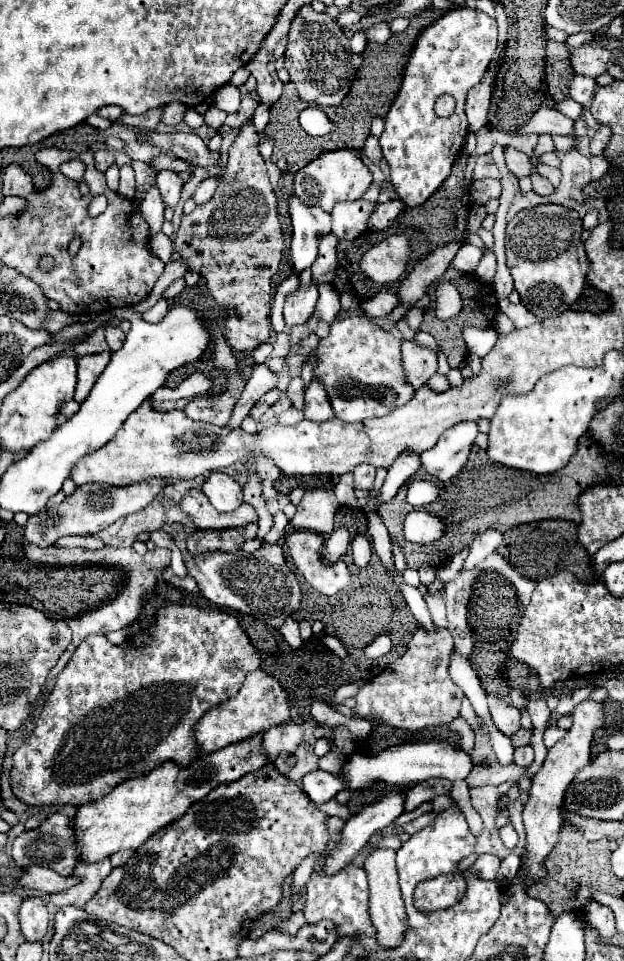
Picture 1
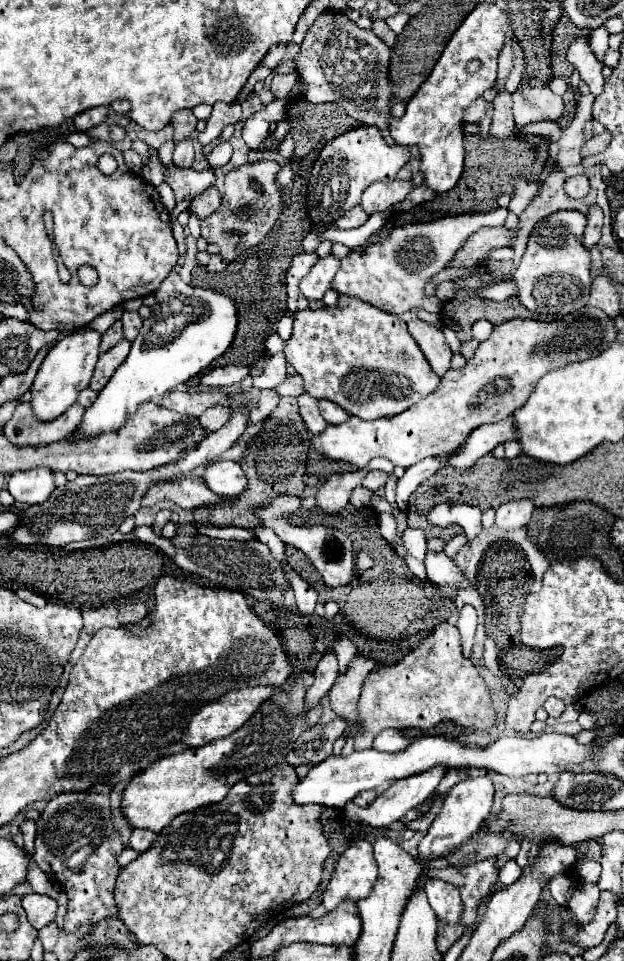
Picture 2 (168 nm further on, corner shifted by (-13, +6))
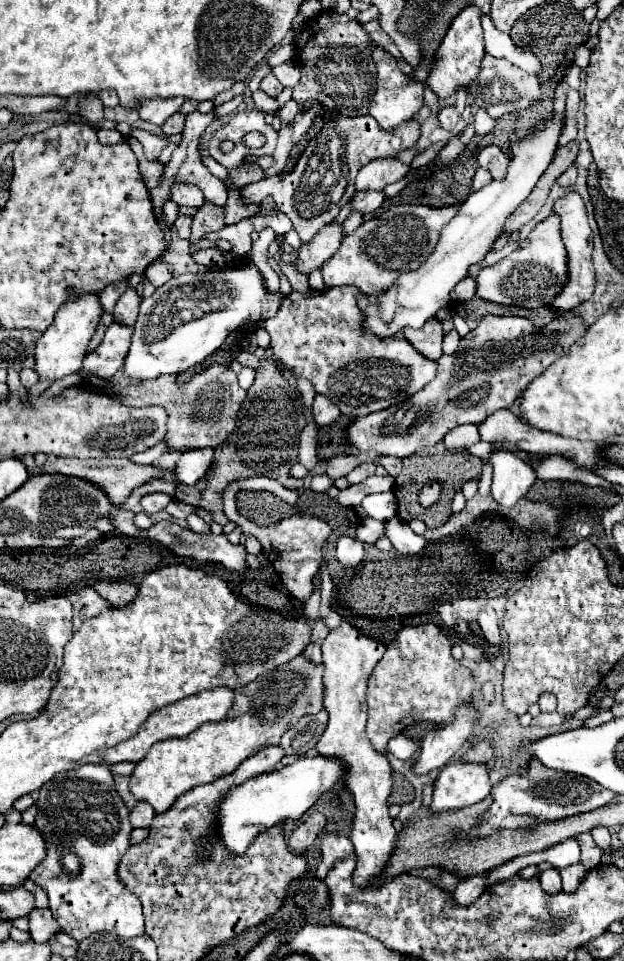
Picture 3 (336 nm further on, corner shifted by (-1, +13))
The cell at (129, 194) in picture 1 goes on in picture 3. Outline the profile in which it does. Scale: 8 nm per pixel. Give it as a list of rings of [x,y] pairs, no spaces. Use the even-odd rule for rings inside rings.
[[[98,129],[98,139],[102,145],[114,145],[118,141],[124,141],[124,135],[116,129]]]

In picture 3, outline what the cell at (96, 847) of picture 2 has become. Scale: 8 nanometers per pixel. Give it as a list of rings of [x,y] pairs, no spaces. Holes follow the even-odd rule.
[[[82,765],[72,775],[48,781],[38,793],[36,807],[34,827],[46,837],[48,851],[30,873],[30,879],[48,893],[50,911],[60,931],[76,941],[96,931],[114,933],[124,939],[142,935],[142,905],[116,877],[116,867],[128,849],[132,825],[108,767]]]

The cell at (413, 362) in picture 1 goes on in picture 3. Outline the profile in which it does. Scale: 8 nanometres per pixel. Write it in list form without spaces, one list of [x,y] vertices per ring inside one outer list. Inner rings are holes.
[[[438,319],[426,321],[422,329],[404,329],[404,337],[418,349],[426,359],[438,361],[442,355],[442,325]]]

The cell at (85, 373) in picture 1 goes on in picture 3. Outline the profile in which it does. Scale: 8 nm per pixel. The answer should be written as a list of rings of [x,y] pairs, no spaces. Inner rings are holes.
[[[112,323],[106,329],[104,341],[98,345],[98,349],[90,351],[84,357],[82,369],[86,369],[88,373],[108,381],[122,367],[124,357],[128,353],[130,337],[132,337],[132,327]]]

